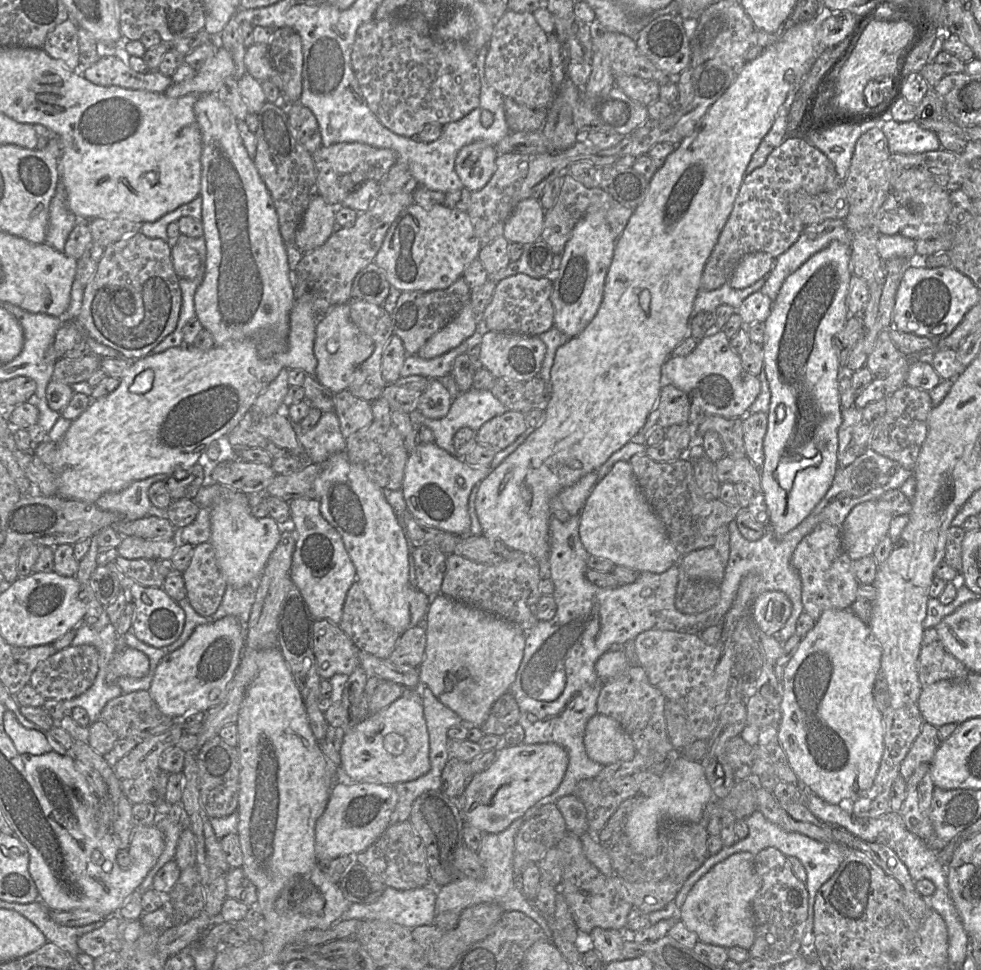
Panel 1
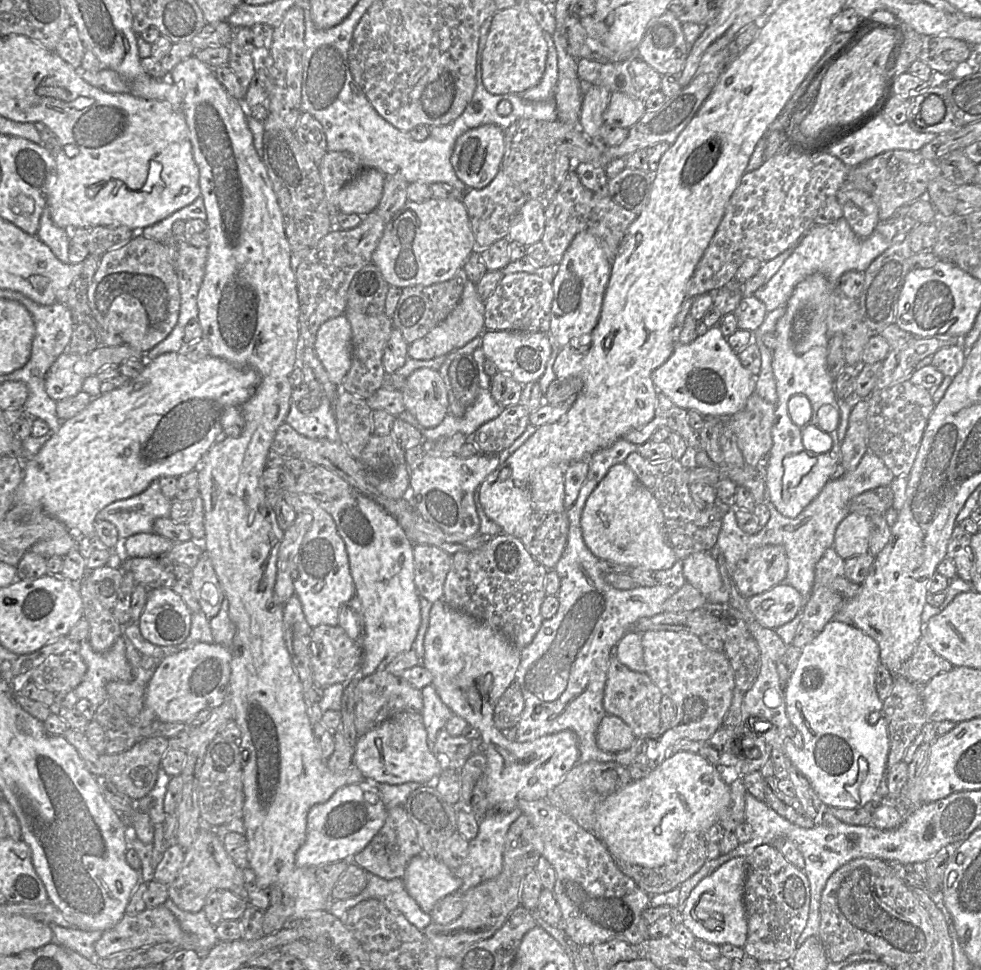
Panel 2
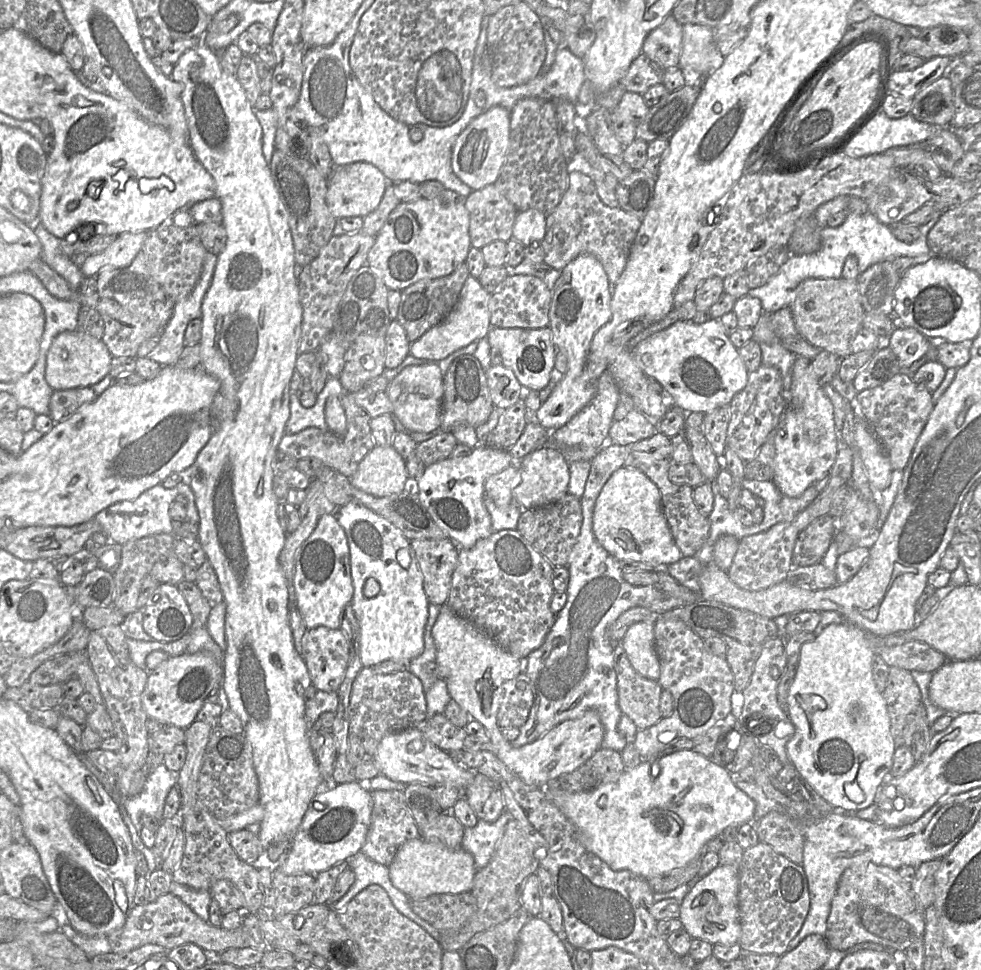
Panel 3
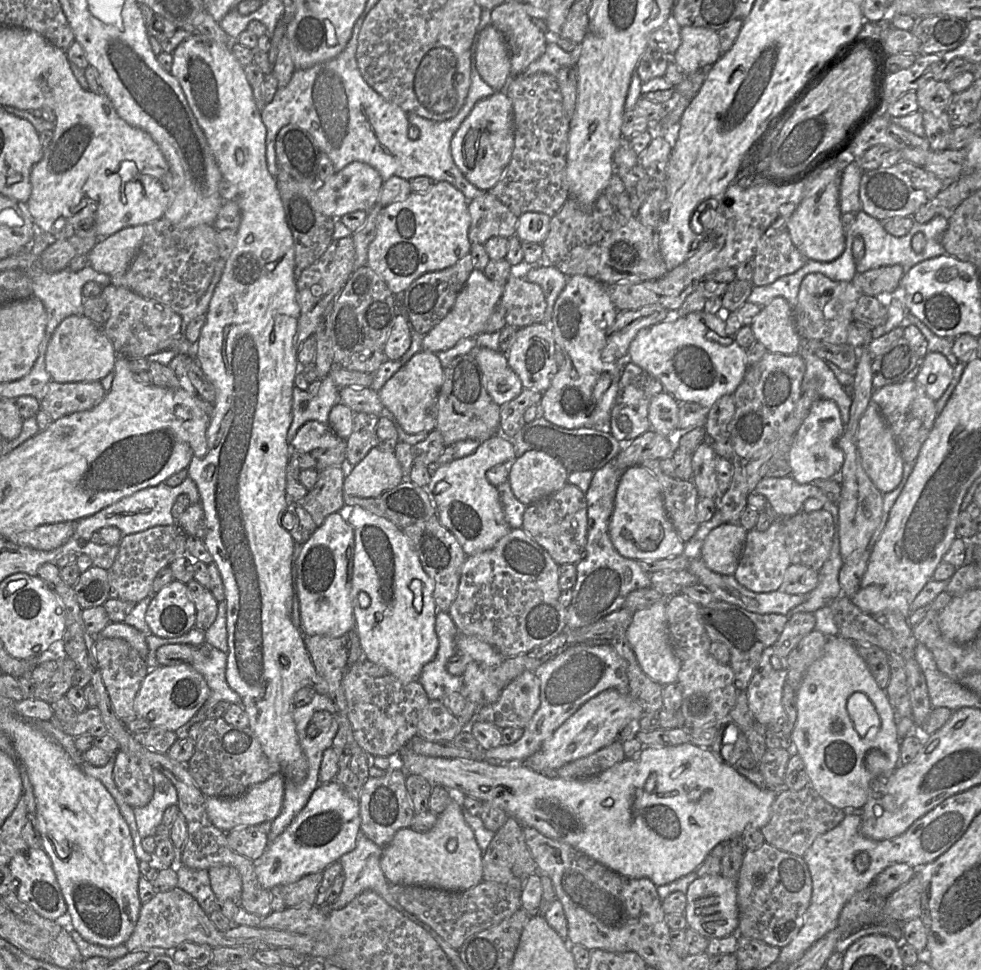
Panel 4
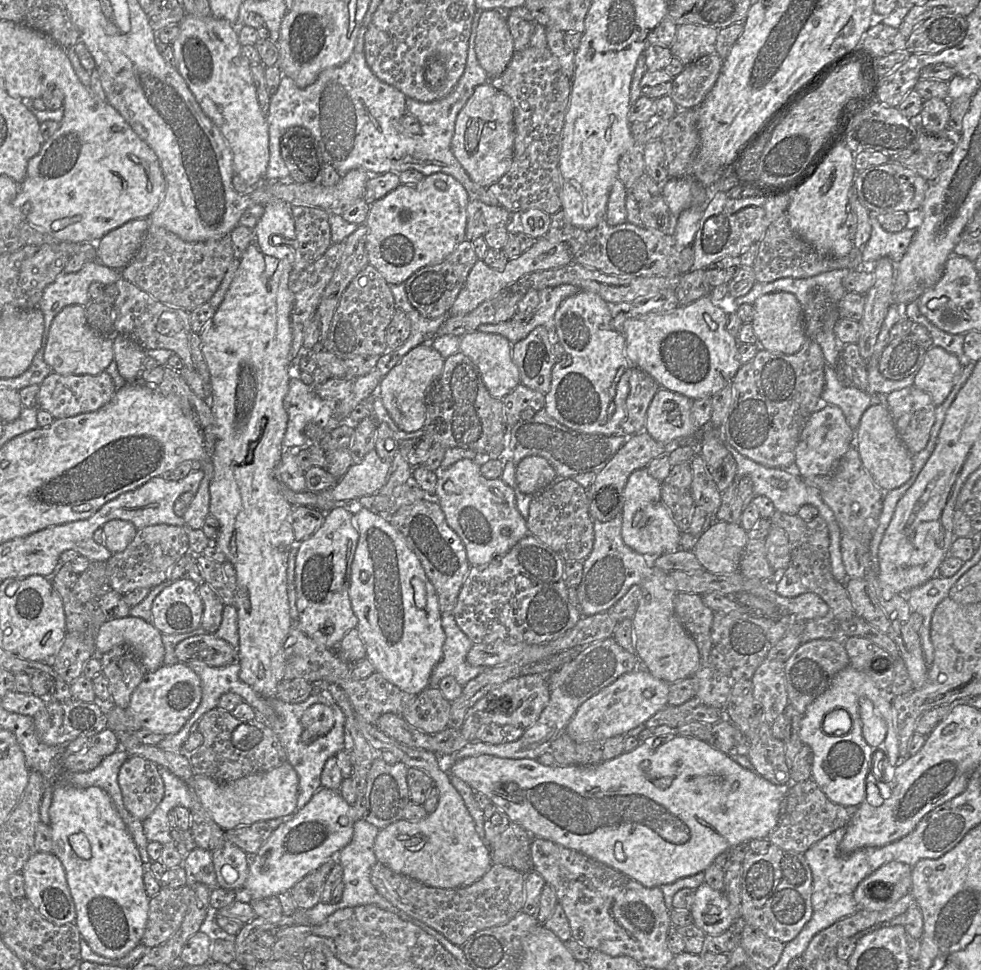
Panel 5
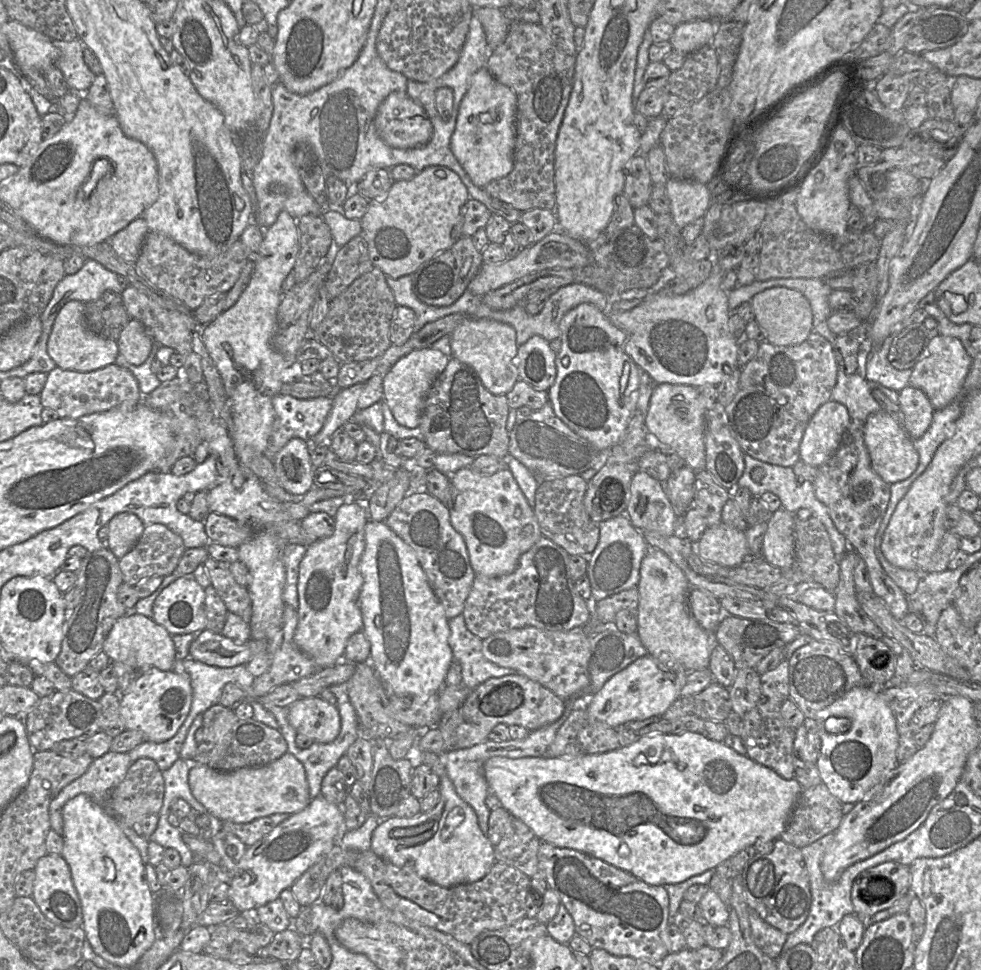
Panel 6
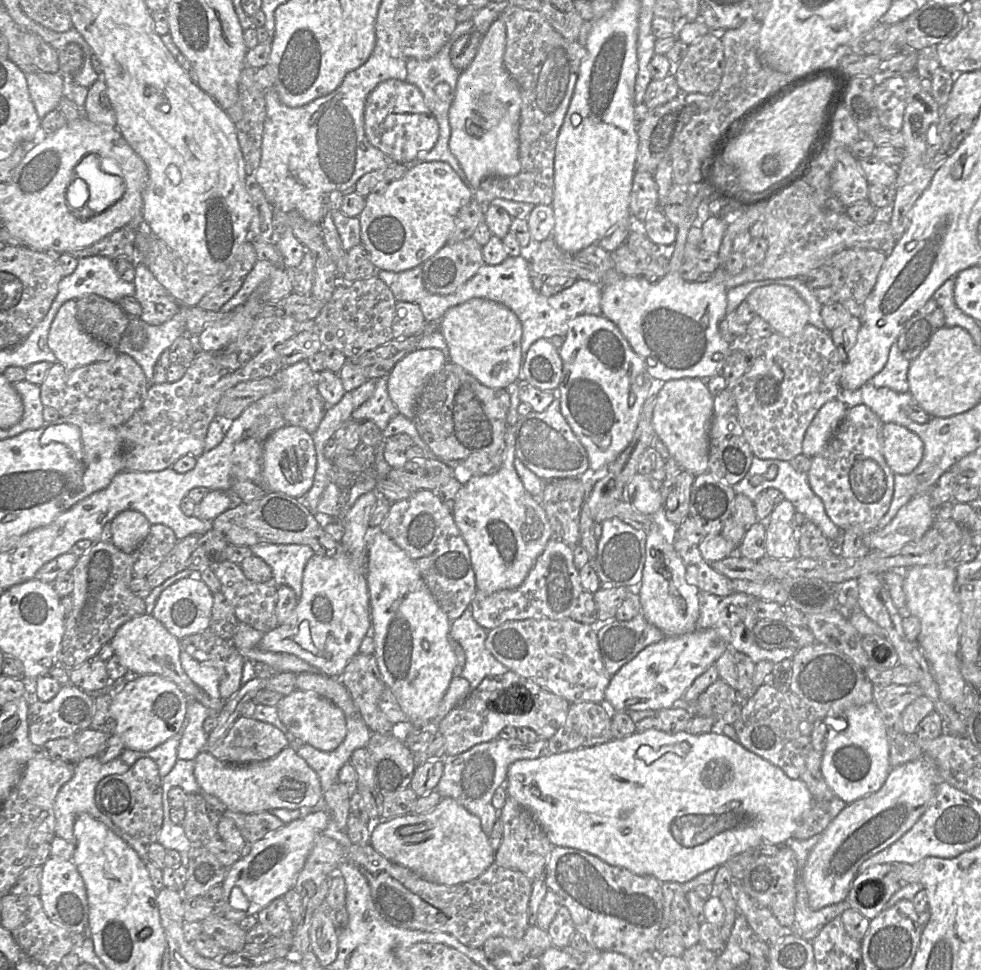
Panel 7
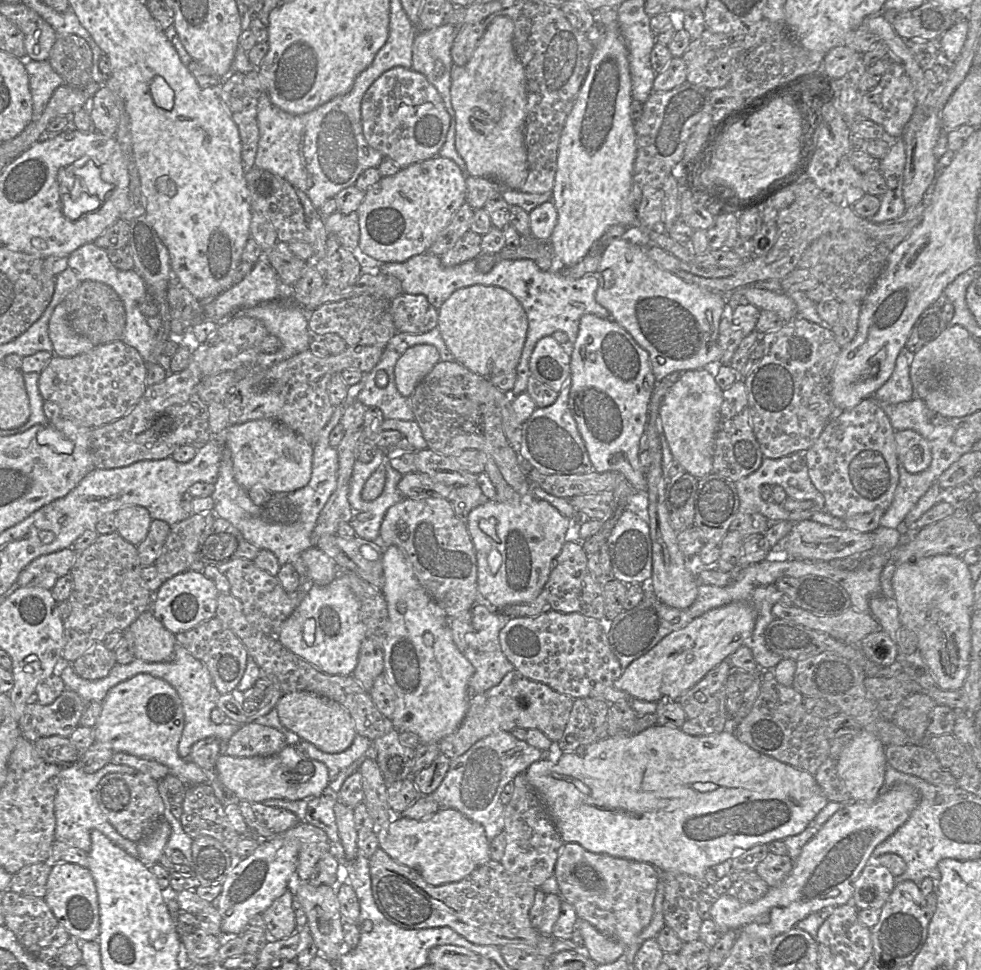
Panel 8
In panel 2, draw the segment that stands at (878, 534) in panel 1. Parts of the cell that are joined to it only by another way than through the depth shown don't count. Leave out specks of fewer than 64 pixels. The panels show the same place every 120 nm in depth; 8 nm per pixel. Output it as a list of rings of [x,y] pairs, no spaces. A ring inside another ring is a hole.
[[[849,513],[837,526],[833,548],[844,560],[869,552],[871,537],[870,518]]]

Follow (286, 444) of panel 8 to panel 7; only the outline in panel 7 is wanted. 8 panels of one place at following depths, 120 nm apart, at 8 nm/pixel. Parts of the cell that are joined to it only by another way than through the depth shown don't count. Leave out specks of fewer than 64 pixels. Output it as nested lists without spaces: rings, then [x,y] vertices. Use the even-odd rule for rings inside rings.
[[[286,425],[274,431],[263,443],[262,485],[268,492],[280,492],[293,498],[304,496],[314,483],[316,466],[311,434],[300,427]]]

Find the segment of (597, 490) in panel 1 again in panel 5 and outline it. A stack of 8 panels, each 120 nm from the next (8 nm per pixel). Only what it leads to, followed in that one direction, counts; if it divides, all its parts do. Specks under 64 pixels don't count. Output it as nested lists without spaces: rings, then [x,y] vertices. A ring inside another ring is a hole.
[[[642,468],[631,473],[623,492],[622,539],[628,547],[644,556],[661,556],[680,548],[682,533],[662,500],[661,484]]]

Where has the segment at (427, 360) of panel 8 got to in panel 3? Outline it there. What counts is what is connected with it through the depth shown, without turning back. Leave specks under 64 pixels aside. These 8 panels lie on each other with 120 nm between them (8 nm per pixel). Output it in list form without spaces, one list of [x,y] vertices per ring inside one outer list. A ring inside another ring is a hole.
[[[437,363],[405,367],[389,382],[385,392],[393,405],[393,414],[408,430],[432,432],[441,427],[444,384]]]

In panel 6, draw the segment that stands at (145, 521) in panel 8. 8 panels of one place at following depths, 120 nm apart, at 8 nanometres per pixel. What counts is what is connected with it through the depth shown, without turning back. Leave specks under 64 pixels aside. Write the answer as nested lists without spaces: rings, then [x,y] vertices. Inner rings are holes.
[[[123,512],[115,515],[107,527],[107,547],[116,558],[120,559],[137,543],[145,525],[135,514]]]

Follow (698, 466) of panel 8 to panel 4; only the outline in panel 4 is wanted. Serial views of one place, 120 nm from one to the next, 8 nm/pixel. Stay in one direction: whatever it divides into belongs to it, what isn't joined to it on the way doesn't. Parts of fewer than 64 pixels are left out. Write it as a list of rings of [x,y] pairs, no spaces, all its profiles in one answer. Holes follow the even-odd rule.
[[[666,391],[654,395],[648,407],[648,420],[650,430],[667,437],[678,429],[679,402]]]

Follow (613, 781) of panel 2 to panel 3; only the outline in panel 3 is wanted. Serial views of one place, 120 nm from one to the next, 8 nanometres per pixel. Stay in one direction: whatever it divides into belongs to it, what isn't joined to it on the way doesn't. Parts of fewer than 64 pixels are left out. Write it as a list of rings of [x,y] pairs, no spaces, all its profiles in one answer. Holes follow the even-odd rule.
[[[600,747],[574,771],[557,778],[559,787],[571,793],[592,791],[599,786],[616,781],[625,767],[621,754],[615,750]]]

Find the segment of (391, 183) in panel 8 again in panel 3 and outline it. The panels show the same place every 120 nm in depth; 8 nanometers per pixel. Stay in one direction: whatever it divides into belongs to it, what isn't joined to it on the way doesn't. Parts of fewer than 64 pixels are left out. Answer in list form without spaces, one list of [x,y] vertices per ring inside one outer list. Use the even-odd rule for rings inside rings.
[[[445,189],[433,198],[401,203],[390,213],[370,249],[367,265],[376,270],[390,290],[402,291],[423,280],[451,274],[466,262],[472,247],[470,218],[463,196]]]

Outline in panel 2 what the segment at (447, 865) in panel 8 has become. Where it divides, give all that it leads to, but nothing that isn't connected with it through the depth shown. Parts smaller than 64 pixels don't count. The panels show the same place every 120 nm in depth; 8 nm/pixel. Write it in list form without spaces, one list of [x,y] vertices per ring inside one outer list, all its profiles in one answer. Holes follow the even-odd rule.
[[[424,852],[411,859],[402,880],[408,894],[425,913],[430,913],[440,899],[461,886],[453,870]]]

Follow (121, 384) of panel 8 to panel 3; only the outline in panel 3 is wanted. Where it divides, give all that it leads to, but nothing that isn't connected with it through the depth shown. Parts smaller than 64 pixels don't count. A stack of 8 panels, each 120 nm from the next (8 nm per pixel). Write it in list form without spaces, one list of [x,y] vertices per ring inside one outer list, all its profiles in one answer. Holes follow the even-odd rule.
[[[80,387],[68,390],[53,390],[50,397],[50,417],[54,423],[66,420],[80,407],[95,401],[96,393],[92,387]]]

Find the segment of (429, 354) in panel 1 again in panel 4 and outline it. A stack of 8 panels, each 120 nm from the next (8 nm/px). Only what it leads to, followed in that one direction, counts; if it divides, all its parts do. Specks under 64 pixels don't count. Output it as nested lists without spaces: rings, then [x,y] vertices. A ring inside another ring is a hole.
[[[473,269],[449,313],[422,340],[422,350],[436,353],[453,347],[459,340],[484,333],[484,325],[499,304],[506,283],[488,279],[483,271]]]

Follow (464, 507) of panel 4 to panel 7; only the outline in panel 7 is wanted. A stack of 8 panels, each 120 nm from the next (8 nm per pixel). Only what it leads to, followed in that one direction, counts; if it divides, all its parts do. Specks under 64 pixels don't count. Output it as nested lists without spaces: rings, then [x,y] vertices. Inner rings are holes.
[[[507,425],[502,465],[495,474],[467,475],[452,509],[454,521],[470,551],[476,588],[484,593],[519,587],[553,537],[544,508],[526,491],[517,474],[515,457],[513,427]]]

